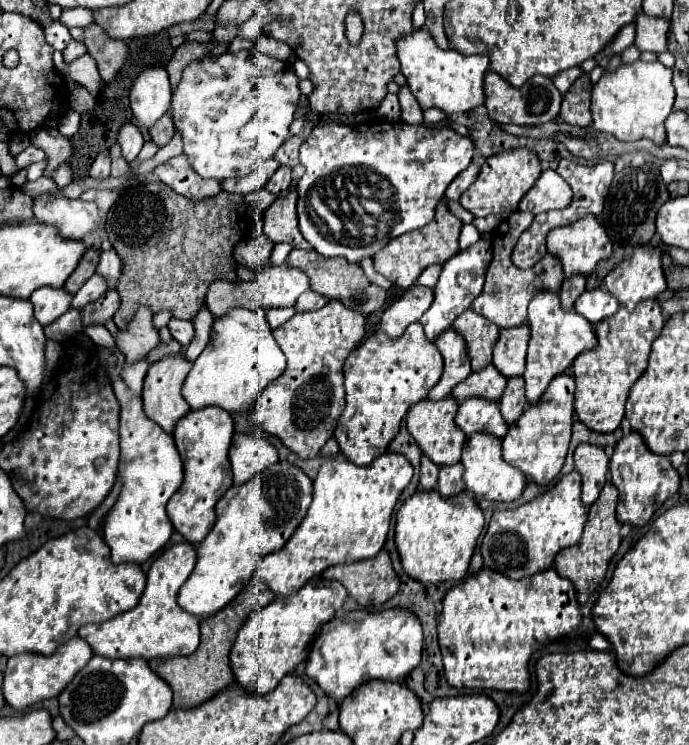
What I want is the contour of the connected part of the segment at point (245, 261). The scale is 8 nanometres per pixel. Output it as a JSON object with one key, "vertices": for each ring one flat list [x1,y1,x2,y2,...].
{"vertices":[[261,235,257,239,245,239,235,247,235,261,251,271,259,271,269,265,273,243]]}

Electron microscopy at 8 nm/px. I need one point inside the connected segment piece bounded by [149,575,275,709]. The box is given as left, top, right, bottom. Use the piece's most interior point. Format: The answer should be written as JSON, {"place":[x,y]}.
{"place":[194,679]}

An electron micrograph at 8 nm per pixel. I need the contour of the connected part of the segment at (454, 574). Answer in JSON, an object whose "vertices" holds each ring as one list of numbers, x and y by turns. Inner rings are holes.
{"vertices":[[437,491,415,493,399,509,395,525,395,545,403,571,425,587,461,581,467,575,481,531,483,511,467,493,461,493,455,499,441,499]]}

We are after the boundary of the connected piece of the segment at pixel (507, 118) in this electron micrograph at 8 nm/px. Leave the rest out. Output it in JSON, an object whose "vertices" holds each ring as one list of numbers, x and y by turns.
{"vertices":[[489,71,485,77,485,97,487,97,485,107,489,111,489,117,501,125,505,125,505,123,541,125,541,123,553,121,559,115,561,101,563,101,563,95,559,93,559,89,553,85,553,81,549,77,535,75,523,85,523,89,515,89,507,81,503,81,503,77,495,75,493,71]]}

